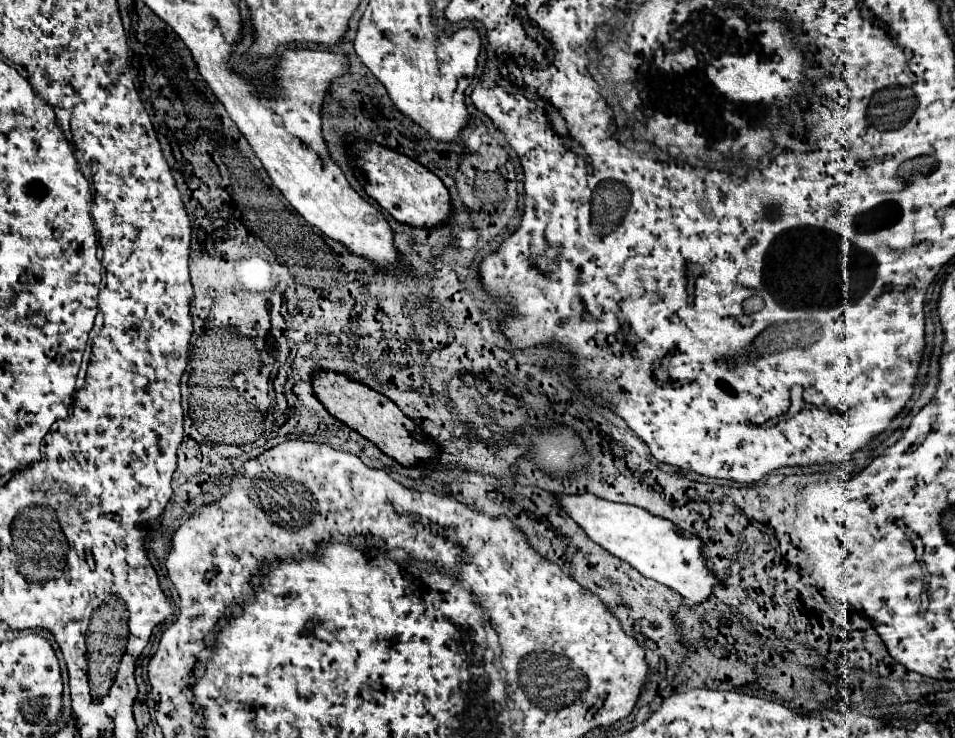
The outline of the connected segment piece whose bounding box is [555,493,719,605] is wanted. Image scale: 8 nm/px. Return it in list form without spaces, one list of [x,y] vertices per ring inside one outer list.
[[[555,493],[555,497],[559,501],[559,507],[587,533],[589,539],[607,549],[611,555],[627,561],[641,575],[675,589],[683,595],[683,599],[687,599],[689,605],[699,605],[711,597],[711,589],[713,585],[717,585],[719,579],[705,567],[705,559],[701,555],[701,541],[695,535],[681,535],[681,531],[673,527],[673,523],[669,523],[667,519],[659,519],[641,507],[611,503],[591,493]]]

